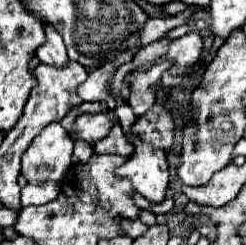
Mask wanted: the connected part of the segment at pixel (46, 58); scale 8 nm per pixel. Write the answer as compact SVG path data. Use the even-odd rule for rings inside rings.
M46 26L46 44L38 48L36 56L40 58L40 62L56 66L56 68L62 68L70 62L62 36L58 36L58 32L54 32L54 28L48 28L48 26Z

